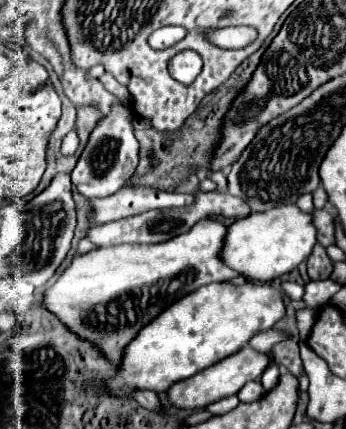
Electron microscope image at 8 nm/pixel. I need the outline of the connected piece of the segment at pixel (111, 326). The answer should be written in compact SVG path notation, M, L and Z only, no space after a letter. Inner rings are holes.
M214 219L198 221L188 233L180 237L172 237L164 243L156 245L116 245L116 247L100 247L88 251L84 255L76 255L70 265L62 271L60 279L42 295L42 305L56 317L66 329L72 329L84 341L92 341L100 349L100 353L110 361L114 369L120 367L120 359L124 357L124 349L134 337L146 327L152 319L156 319L164 307L182 299L184 295L200 289L202 285L224 281L236 277L238 273L226 267L220 259L220 247L226 227ZM100 307L106 307L106 317L100 317Z

